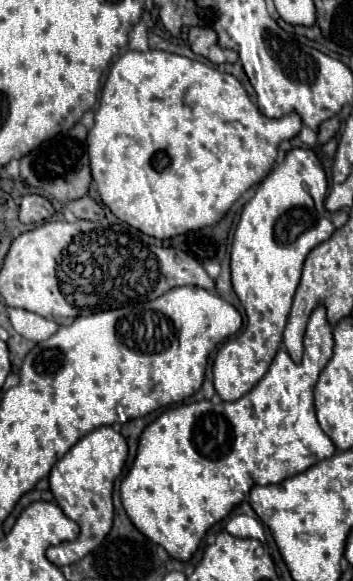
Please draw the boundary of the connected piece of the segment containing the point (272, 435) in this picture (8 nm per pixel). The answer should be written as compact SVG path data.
M317 306L307 324L305 354L299 366L293 364L287 350L281 348L267 374L243 398L221 404L213 404L209 400L181 404L169 408L153 424L149 424L141 434L135 462L121 482L121 502L135 528L143 536L149 536L155 544L163 546L171 558L187 562L199 548L205 532L229 516L229 512L243 502L253 486L281 484L285 476L305 472L309 464L317 464L317 460L333 456L335 444L319 428L313 408L313 388L321 368L329 362L329 356L333 356L333 328L325 318L325 308Z

